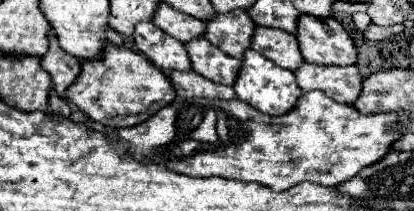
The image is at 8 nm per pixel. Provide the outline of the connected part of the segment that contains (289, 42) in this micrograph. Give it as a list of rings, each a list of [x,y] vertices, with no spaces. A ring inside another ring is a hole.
[[[256,26],[252,48],[262,56],[266,56],[268,60],[272,60],[274,64],[284,66],[288,70],[296,70],[304,64],[298,38],[282,30],[274,30],[274,28],[268,30],[264,26]]]

